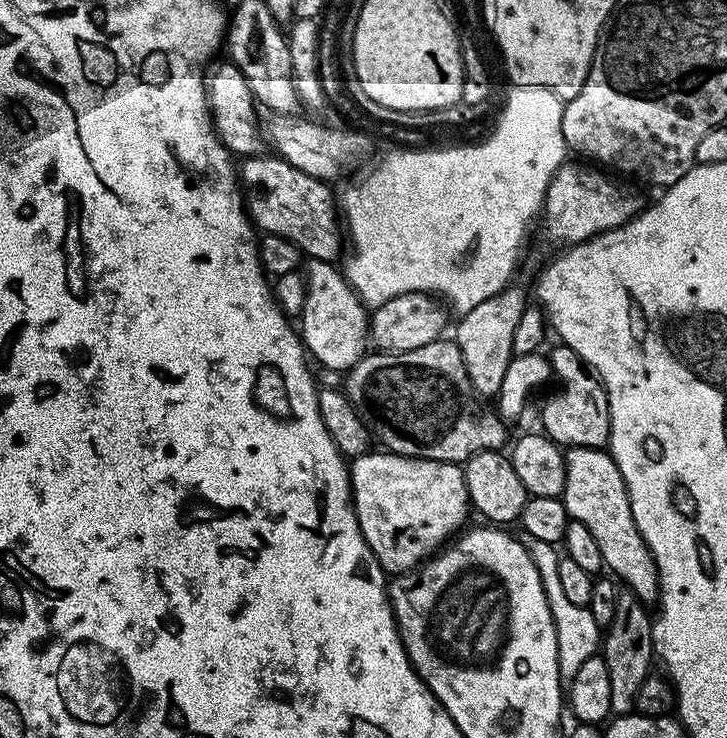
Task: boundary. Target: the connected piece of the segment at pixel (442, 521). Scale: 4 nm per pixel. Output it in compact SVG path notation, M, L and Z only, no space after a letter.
M369 450L351 461L350 475L358 526L385 573L419 568L469 523L470 501L460 464Z

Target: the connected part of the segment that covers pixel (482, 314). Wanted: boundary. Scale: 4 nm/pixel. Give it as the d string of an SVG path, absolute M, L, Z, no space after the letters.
M516 287L504 288L494 298L486 298L486 302L478 302L478 306L474 306L459 317L460 325L456 328L454 339L462 350L462 358L466 362L466 372L472 383L472 390L481 397L495 398L500 395L502 378L506 378L506 366L510 366L514 355L512 351L514 330L517 329L526 307L524 292Z

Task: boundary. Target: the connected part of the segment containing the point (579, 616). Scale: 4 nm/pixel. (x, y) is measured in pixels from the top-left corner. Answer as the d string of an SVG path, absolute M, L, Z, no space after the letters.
M524 536L522 540L525 550L530 554L534 566L538 566L538 574L542 578L542 586L546 590L546 602L550 606L550 614L554 618L554 630L558 634L558 670L561 681L570 682L574 674L578 674L578 666L586 662L586 658L597 655L598 629L594 618L587 608L576 608L574 602L566 599L566 593L558 578L558 570L554 567L562 558L557 545L541 542L539 538Z

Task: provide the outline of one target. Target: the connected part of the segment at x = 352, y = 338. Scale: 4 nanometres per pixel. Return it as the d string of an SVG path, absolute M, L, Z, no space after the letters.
M309 259L306 264L306 306L298 317L298 331L300 339L304 341L307 355L316 360L324 368L332 372L347 373L369 351L370 348L370 312L360 295L353 290L339 267L330 260Z

